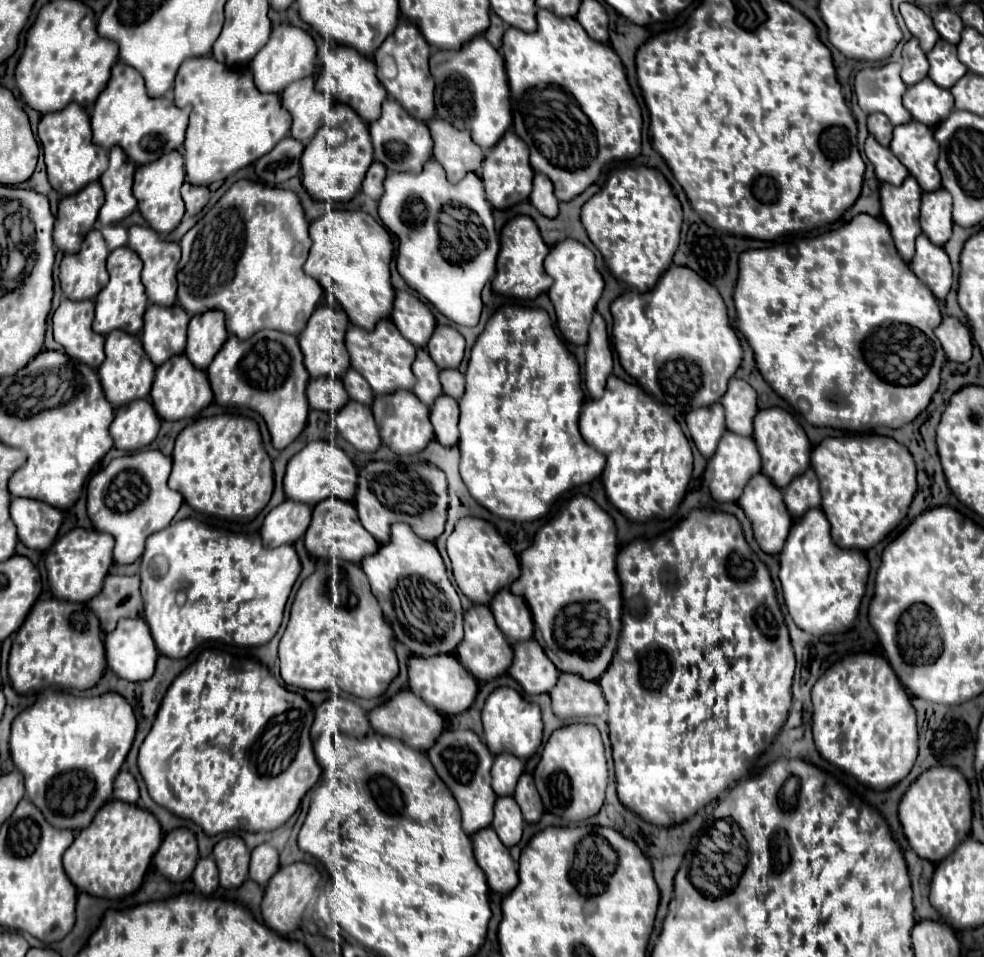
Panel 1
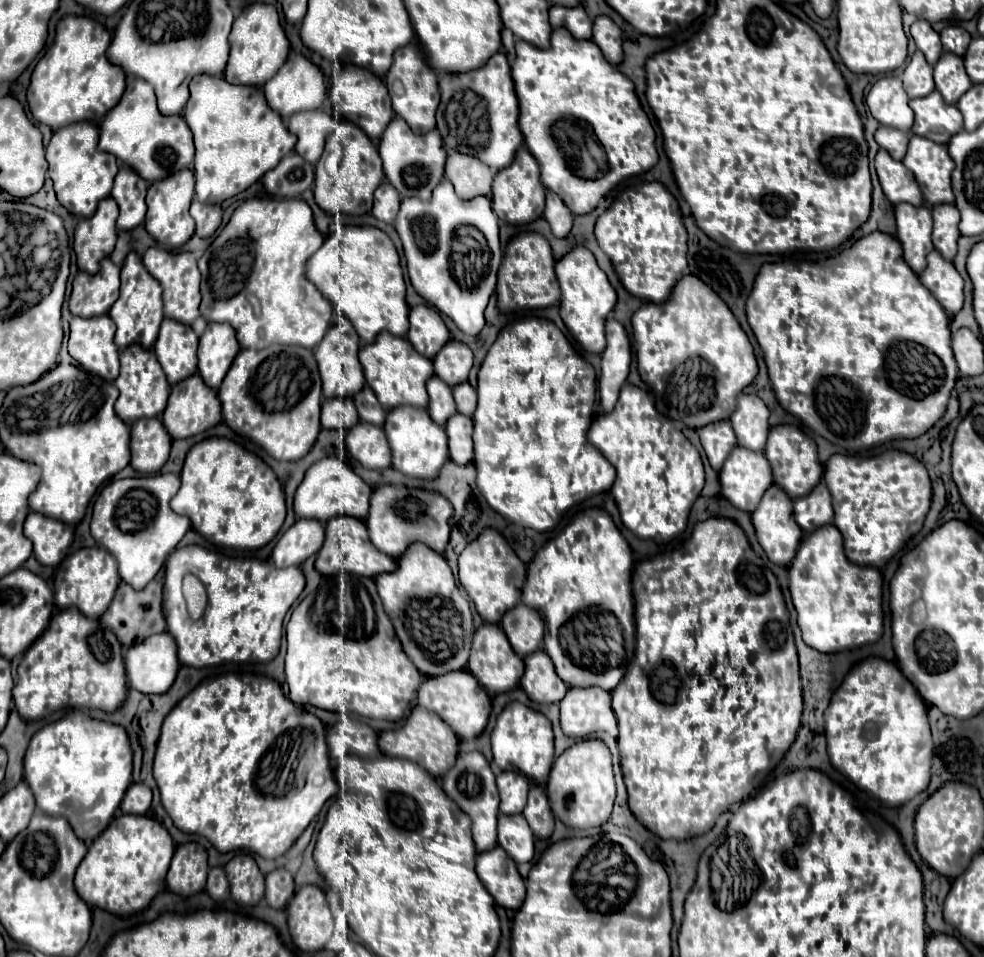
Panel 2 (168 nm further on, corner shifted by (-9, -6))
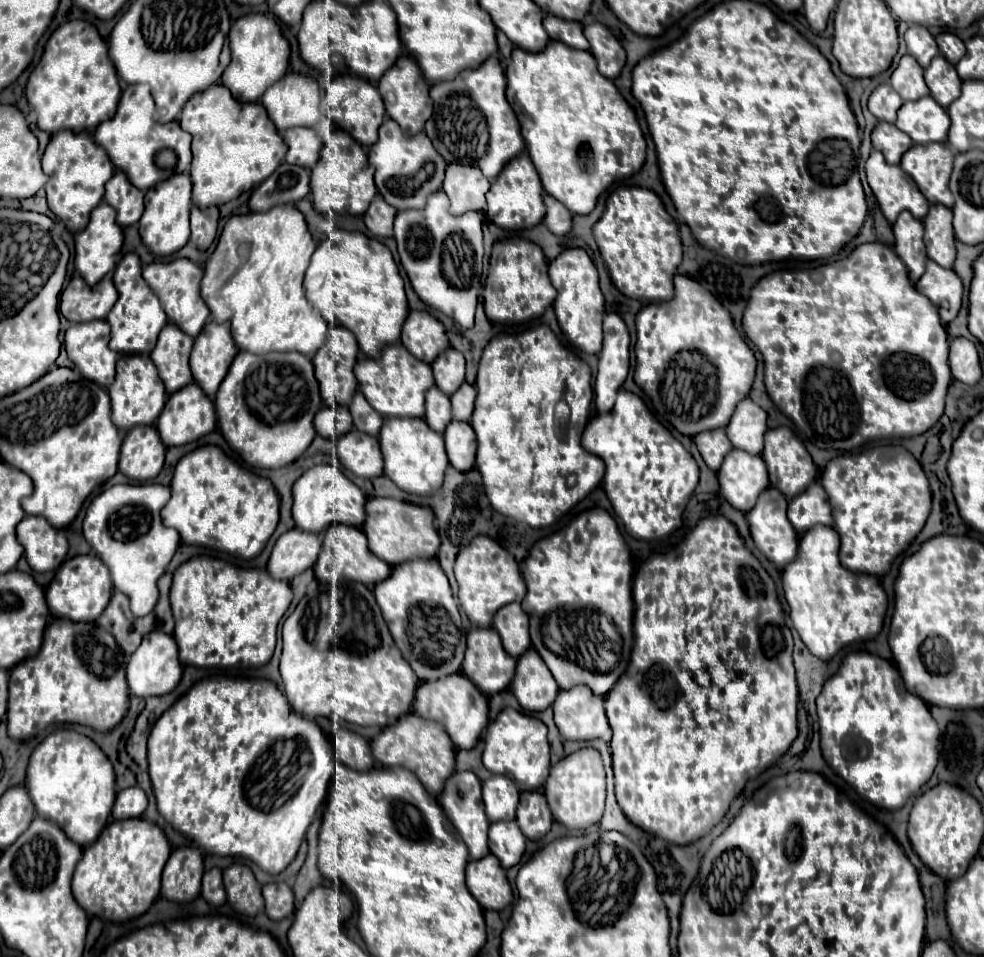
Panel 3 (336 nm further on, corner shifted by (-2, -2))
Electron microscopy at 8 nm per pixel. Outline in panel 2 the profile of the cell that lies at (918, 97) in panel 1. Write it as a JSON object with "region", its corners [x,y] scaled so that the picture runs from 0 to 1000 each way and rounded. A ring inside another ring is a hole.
{"region":[[[952,95],[942,101],[926,103],[924,110],[930,116],[930,129],[926,133],[926,139],[934,143],[962,152],[964,145],[979,135],[979,122],[975,114],[971,110],[958,108]]]}

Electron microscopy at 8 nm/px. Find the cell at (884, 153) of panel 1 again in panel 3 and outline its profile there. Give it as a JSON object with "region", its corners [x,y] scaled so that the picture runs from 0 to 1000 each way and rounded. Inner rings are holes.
{"region":[[[886,158],[880,168],[880,185],[892,208],[892,214],[904,233],[911,231],[915,220],[925,220],[931,229],[939,229],[943,223],[943,210],[931,195],[925,183],[913,172],[898,168],[894,158]]]}

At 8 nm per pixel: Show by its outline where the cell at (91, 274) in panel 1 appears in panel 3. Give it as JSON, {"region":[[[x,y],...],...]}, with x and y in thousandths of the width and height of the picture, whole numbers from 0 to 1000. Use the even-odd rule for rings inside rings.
{"region":[[[75,289],[61,308],[61,327],[73,338],[106,333],[118,312],[120,304],[114,292],[106,289],[98,300],[89,300],[85,292]]]}

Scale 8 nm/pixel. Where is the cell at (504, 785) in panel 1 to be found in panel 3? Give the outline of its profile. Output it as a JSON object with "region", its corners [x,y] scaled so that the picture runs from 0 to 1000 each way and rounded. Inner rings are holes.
{"region":[[[500,810],[490,818],[490,831],[496,858],[520,858],[524,854],[524,841],[528,824],[514,810]]]}

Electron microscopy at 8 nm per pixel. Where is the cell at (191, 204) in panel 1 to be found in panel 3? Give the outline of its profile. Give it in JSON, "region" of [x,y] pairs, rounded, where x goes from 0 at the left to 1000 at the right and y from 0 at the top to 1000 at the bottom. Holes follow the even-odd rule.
{"region":[[[199,214],[195,216],[193,223],[193,237],[195,237],[195,252],[201,260],[209,260],[215,256],[220,250],[220,239],[222,239],[222,216],[211,216],[211,218],[201,218]]]}

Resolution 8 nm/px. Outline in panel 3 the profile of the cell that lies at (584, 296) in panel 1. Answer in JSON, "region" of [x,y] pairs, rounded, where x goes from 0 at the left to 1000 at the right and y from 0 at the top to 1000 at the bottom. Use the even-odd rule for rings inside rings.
{"region":[[[589,258],[573,260],[563,273],[559,273],[557,279],[559,294],[563,302],[567,304],[567,310],[563,315],[565,333],[569,338],[569,344],[577,352],[577,356],[593,367],[593,369],[610,369],[612,363],[612,331],[614,331],[614,308],[608,298],[608,285],[598,269],[598,264]]]}

